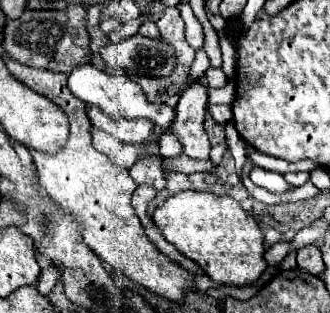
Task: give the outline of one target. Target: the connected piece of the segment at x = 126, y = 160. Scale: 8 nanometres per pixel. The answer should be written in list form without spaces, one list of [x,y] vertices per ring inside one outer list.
[[[91,126],[91,134],[93,134],[93,146],[97,150],[101,150],[101,154],[107,154],[119,168],[129,170],[137,160],[141,160],[145,156],[157,156],[159,154],[159,138],[161,138],[163,130],[159,126],[155,126],[151,140],[147,144],[141,144],[141,146],[119,142],[95,126]]]

